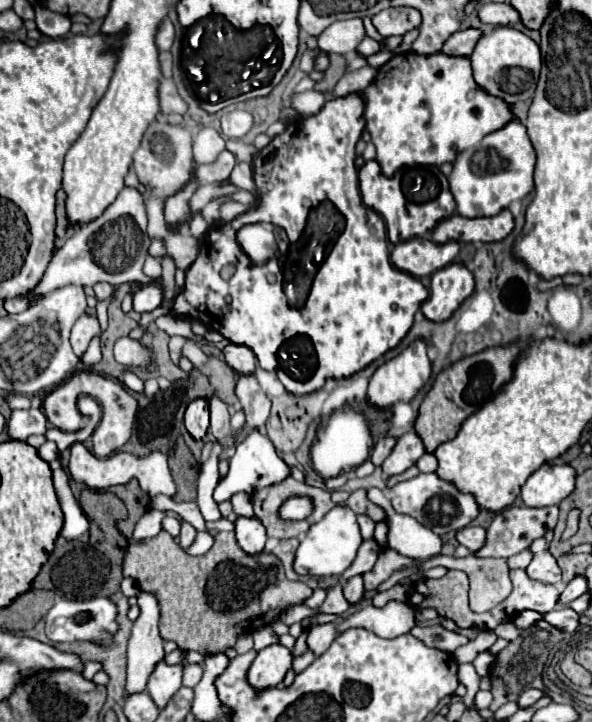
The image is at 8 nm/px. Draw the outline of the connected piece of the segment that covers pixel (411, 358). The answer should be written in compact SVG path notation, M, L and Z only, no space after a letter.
M419 338L414 340L406 350L402 350L398 356L384 362L374 372L370 386L368 386L368 400L370 400L370 404L374 404L378 408L390 408L398 400L410 402L416 396L416 392L430 380L430 374L432 374L432 364L428 358L428 344Z

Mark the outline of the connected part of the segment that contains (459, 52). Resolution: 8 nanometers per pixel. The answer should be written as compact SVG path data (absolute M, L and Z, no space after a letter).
M466 28L466 30L454 32L442 46L442 52L448 52L450 56L470 56L480 36L482 36L482 30L478 28Z

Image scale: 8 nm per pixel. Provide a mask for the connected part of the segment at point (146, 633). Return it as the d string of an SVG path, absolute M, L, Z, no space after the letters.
M138 592L140 616L136 618L128 638L128 682L126 692L144 692L146 680L158 660L164 658L164 640L158 634L160 604L156 594Z

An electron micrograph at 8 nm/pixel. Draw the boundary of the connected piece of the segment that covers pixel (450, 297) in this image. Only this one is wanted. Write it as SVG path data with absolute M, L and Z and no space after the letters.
M452 262L432 274L430 298L422 304L422 312L428 320L434 322L448 320L472 292L474 292L472 272L464 264Z

